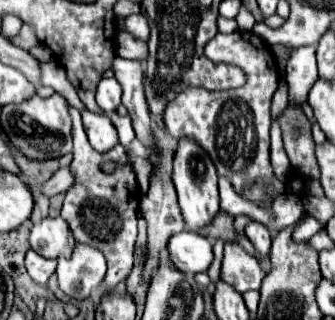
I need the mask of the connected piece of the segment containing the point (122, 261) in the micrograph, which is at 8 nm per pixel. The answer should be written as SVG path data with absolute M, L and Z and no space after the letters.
M70 107L72 117L72 137L74 137L74 159L70 163L74 175L76 175L76 187L66 193L64 205L62 205L62 217L68 223L72 235L80 243L90 243L92 247L100 249L108 261L108 273L104 277L102 289L110 291L120 281L124 281L132 269L132 253L136 243L136 211L140 203L140 191L136 187L136 177L128 167L120 167L120 171L114 173L102 173L100 163L102 161L120 161L124 159L124 147L116 145L114 149L106 153L98 153L90 147L86 133L82 129L80 111L76 107Z

